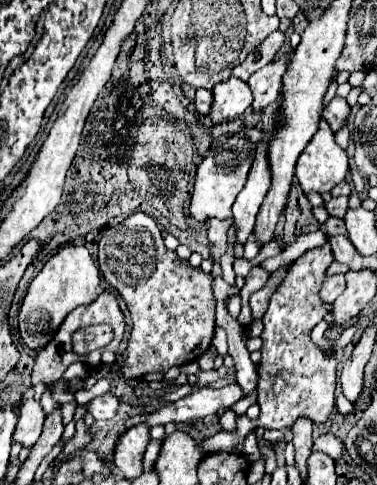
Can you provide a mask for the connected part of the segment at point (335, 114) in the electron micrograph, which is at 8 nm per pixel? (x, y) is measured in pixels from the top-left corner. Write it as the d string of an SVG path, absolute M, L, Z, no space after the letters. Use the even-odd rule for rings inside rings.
M334 96L334 98L326 104L326 108L324 108L324 112L322 112L322 118L324 118L324 120L330 124L330 128L336 132L336 130L348 120L348 114L350 114L350 106L348 106L346 98Z

